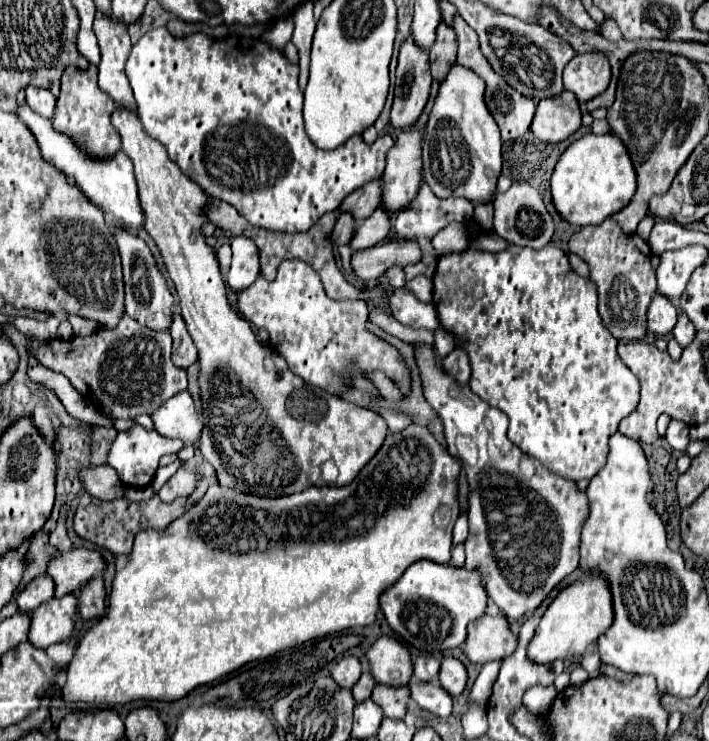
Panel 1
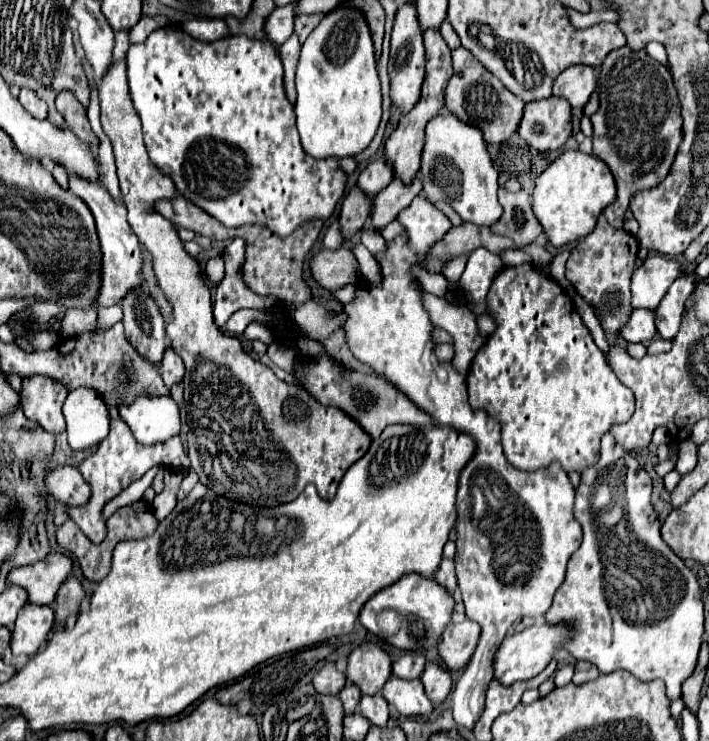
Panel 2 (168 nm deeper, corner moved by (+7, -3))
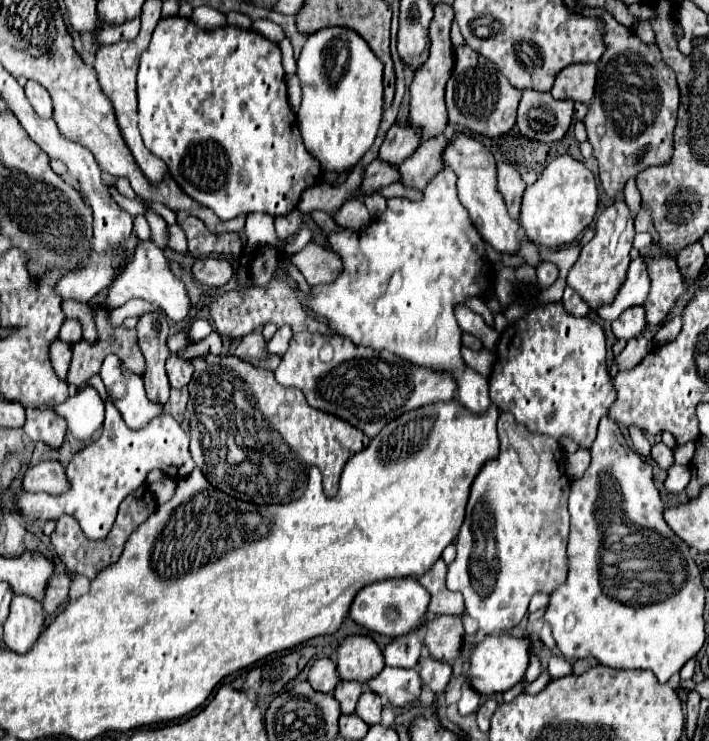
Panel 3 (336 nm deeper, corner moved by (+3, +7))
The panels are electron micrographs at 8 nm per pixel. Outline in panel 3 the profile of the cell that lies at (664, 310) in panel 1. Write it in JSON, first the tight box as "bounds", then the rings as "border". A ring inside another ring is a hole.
{"bounds":[611,307,645,341],"border":[[[629,307],[611,323],[613,335],[625,341],[637,337],[643,331],[643,327],[645,327],[645,311],[641,307]]]}

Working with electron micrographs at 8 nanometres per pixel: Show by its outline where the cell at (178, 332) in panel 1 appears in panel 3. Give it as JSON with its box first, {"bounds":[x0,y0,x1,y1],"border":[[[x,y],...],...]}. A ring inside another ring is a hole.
{"bounds":[167,355,193,389],"border":[[[171,355],[167,359],[167,377],[169,377],[169,385],[173,389],[183,389],[193,375],[193,365],[189,361],[179,359],[177,355]]]}

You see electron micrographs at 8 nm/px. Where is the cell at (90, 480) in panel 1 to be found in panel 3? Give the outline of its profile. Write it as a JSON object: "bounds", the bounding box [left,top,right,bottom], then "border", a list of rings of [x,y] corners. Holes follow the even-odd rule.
{"bounds":[23,461,69,495],"border":[[[41,461],[27,469],[23,477],[23,489],[31,493],[49,493],[49,495],[61,495],[69,489],[65,467],[57,461]]]}

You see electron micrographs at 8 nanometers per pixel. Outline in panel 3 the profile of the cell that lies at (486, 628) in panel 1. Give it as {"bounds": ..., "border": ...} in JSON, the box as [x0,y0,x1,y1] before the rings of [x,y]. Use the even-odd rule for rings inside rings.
{"bounds":[423,615,463,663],"border":[[[439,615],[425,623],[423,643],[429,647],[429,653],[437,661],[453,663],[459,657],[463,641],[463,622],[461,617]]]}

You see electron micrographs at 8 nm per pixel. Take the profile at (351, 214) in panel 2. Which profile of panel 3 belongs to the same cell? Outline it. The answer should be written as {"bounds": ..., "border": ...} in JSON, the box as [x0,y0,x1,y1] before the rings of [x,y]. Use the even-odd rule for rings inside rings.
{"bounds":[361,159,401,195],"border":[[[375,159],[365,171],[365,179],[363,179],[361,189],[365,191],[365,195],[371,195],[373,191],[377,191],[377,187],[385,187],[391,181],[399,181],[399,177],[401,175],[395,165],[385,163],[381,159]]]}

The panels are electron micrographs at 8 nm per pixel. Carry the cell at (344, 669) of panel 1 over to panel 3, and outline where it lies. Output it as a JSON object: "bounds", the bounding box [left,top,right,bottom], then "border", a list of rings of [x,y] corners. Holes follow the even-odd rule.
{"bounds":[307,659,339,693],"border":[[[317,659],[309,669],[307,683],[321,693],[333,693],[335,685],[339,683],[335,663],[331,659]]]}

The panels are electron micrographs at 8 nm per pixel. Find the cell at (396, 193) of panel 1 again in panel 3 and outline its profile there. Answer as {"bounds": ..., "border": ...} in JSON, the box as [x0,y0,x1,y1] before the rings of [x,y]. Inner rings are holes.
{"bounds":[409,5,455,139],"border":[[[435,5],[435,17],[433,17],[431,27],[429,27],[429,39],[431,39],[429,51],[431,53],[429,53],[429,59],[415,71],[413,83],[409,87],[409,93],[411,93],[411,119],[409,119],[409,123],[415,127],[421,127],[423,139],[435,137],[435,135],[443,133],[447,127],[447,109],[445,109],[443,97],[445,97],[445,83],[451,77],[453,63],[455,63],[453,45],[449,39],[451,23],[453,23],[451,5]]]}

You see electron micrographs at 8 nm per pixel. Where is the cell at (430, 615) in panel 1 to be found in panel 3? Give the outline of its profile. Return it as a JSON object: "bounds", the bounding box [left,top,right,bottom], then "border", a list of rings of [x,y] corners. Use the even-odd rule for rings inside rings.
{"bounds":[349,577,429,637],"border":[[[415,577],[387,579],[387,581],[377,581],[377,583],[363,587],[351,603],[349,617],[357,625],[361,625],[373,633],[387,635],[387,637],[399,637],[403,633],[409,633],[421,621],[421,615],[427,611],[427,605],[429,605],[429,593],[425,589],[421,589],[421,585],[415,581]],[[389,609],[395,609],[397,615],[389,617],[387,615]]]}

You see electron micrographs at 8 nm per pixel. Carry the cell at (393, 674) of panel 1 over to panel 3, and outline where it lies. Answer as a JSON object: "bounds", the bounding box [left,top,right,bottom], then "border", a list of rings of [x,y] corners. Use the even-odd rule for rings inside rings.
{"bounds":[337,635,383,683],"border":[[[351,635],[337,647],[337,675],[343,681],[365,683],[383,667],[383,653],[367,635]]]}

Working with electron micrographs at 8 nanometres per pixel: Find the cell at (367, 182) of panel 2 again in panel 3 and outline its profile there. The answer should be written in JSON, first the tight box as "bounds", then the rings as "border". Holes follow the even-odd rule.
{"bounds":[379,123,421,165],"border":[[[395,123],[383,145],[381,145],[381,151],[379,151],[379,157],[383,161],[389,161],[393,165],[399,165],[403,159],[407,159],[421,143],[421,129],[419,127],[413,127],[409,123]]]}

